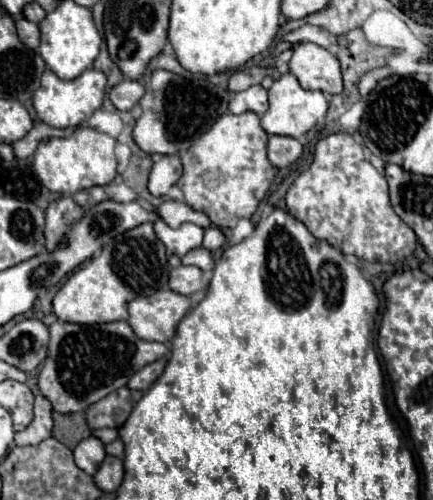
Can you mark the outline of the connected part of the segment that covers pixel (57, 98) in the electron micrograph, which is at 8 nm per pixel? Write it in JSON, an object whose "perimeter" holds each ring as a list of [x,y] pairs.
{"perimeter":[[[89,68],[75,80],[59,80],[51,70],[45,70],[41,76],[41,86],[33,96],[33,106],[37,110],[39,120],[51,124],[53,128],[75,128],[87,122],[87,118],[101,106],[105,96],[107,78],[101,70]]]}

